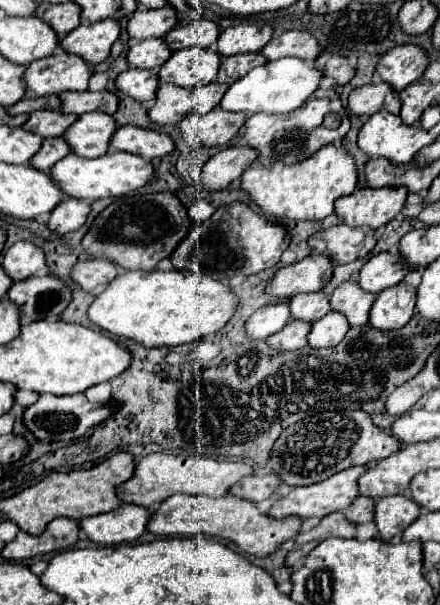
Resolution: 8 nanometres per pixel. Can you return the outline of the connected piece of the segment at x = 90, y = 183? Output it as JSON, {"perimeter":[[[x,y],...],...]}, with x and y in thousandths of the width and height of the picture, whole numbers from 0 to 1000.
{"perimeter":[[[245,250],[236,260],[218,260],[218,263],[191,263],[159,253],[114,279],[118,299],[141,312],[150,326],[182,326],[186,332],[200,336],[236,326],[273,326],[282,319],[318,312],[345,296],[345,286],[350,279],[332,263],[277,250]]]}

